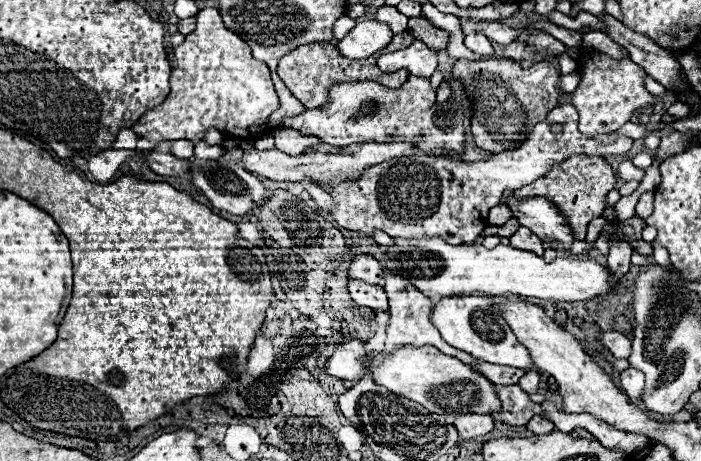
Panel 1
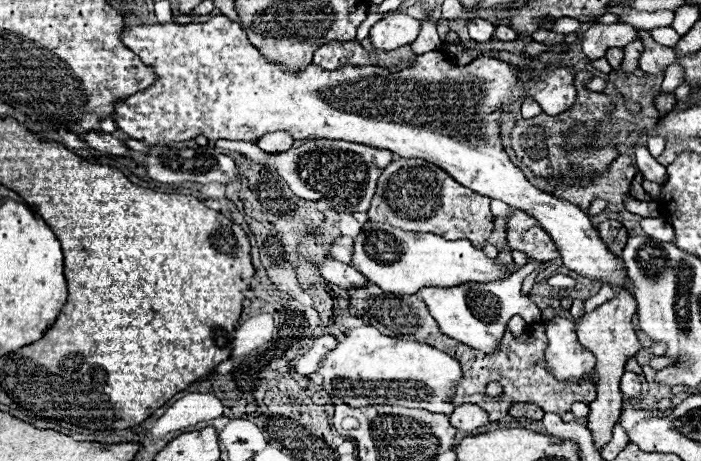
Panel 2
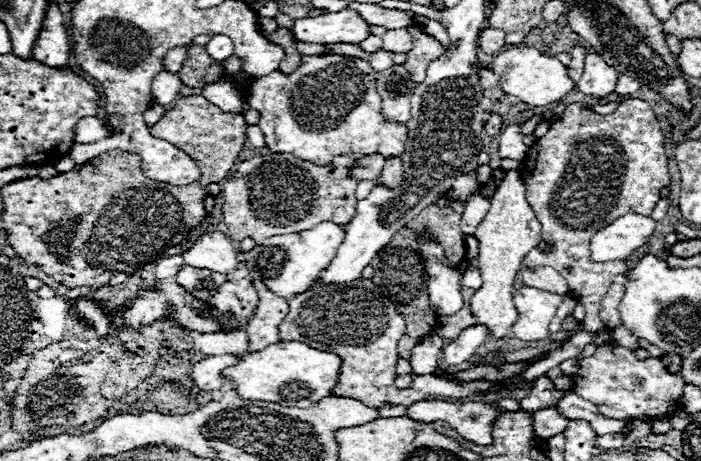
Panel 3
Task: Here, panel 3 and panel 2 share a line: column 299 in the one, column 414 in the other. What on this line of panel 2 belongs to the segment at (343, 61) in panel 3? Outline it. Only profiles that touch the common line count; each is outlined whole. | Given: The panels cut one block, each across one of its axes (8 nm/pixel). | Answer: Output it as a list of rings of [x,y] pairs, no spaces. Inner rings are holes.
[[[212,16],[208,22],[200,22],[200,24],[146,24],[146,26],[130,26],[130,28],[124,28],[122,32],[122,42],[126,44],[126,48],[130,48],[132,52],[136,52],[140,56],[140,60],[144,64],[150,64],[156,74],[160,76],[160,80],[152,86],[152,88],[146,88],[144,92],[136,92],[136,96],[128,96],[128,100],[124,100],[124,104],[116,104],[116,116],[112,116],[118,124],[118,128],[128,134],[130,138],[134,140],[144,140],[148,144],[158,144],[158,142],[164,142],[164,140],[172,140],[172,142],[182,142],[182,140],[194,140],[196,136],[206,136],[208,140],[218,140],[218,138],[226,138],[226,140],[258,140],[262,138],[264,134],[270,134],[270,132],[288,132],[294,140],[302,140],[302,138],[328,138],[328,140],[346,140],[346,142],[360,142],[360,144],[368,144],[368,146],[376,146],[376,148],[384,148],[384,150],[390,150],[402,158],[424,158],[436,166],[440,166],[442,170],[446,170],[456,182],[464,184],[466,188],[482,194],[482,196],[488,196],[488,198],[496,198],[496,200],[502,200],[506,202],[508,206],[512,206],[514,210],[522,210],[526,212],[528,216],[532,216],[534,220],[538,220],[538,224],[542,226],[544,232],[548,232],[548,236],[552,238],[552,242],[556,244],[558,252],[560,252],[560,258],[562,258],[562,264],[574,272],[578,272],[580,276],[586,276],[586,278],[592,278],[592,280],[602,280],[602,282],[610,282],[612,286],[624,286],[628,290],[632,290],[632,284],[630,280],[626,278],[626,270],[624,268],[618,268],[618,258],[606,248],[604,240],[598,236],[596,228],[592,226],[590,218],[580,210],[580,206],[568,202],[568,200],[560,200],[552,194],[546,194],[542,190],[538,190],[536,186],[532,186],[526,176],[520,172],[520,168],[516,168],[508,154],[504,152],[504,146],[502,146],[502,140],[500,140],[500,128],[498,128],[498,122],[500,122],[500,112],[498,108],[502,104],[508,104],[516,98],[534,98],[544,112],[552,112],[552,116],[564,112],[564,108],[570,108],[576,100],[576,90],[572,86],[572,80],[574,80],[574,70],[572,68],[558,68],[546,76],[542,76],[540,80],[536,78],[524,78],[524,72],[520,72],[516,66],[512,64],[506,64],[506,62],[500,62],[496,58],[476,58],[472,60],[470,64],[466,66],[458,66],[454,62],[450,62],[442,52],[434,50],[434,52],[426,52],[426,54],[420,54],[418,56],[418,62],[414,68],[410,70],[402,70],[402,72],[390,72],[382,66],[342,66],[338,70],[322,70],[322,68],[316,68],[314,64],[308,64],[300,74],[288,74],[284,70],[284,66],[278,66],[278,64],[270,64],[266,62],[264,58],[260,58],[260,52],[248,42],[248,36],[246,32],[240,28],[238,22],[232,22],[228,20],[226,16]]]

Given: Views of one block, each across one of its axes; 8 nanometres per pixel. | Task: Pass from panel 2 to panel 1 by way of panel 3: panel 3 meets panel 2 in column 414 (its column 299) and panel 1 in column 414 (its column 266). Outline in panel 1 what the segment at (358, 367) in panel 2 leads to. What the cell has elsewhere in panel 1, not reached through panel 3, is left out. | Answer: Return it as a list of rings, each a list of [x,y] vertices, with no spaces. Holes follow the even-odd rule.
[[[400,346],[390,354],[370,352],[368,372],[372,372],[376,384],[422,404],[434,414],[492,414],[500,410],[500,400],[488,378],[472,372],[458,358],[446,356],[434,346]]]

